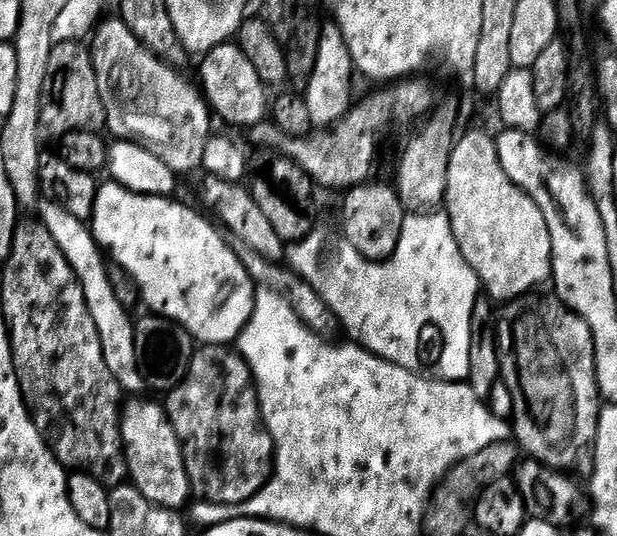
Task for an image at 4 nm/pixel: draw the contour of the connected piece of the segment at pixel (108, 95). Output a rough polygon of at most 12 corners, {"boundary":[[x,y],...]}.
{"boundary":[[121,17],[92,54],[106,127],[176,173],[204,163],[212,111]]}

